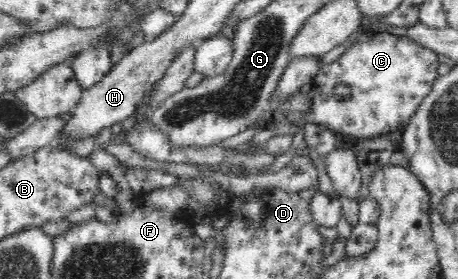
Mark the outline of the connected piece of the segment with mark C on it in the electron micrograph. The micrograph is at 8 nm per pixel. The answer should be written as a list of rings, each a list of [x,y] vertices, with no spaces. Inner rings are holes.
[[[369,29],[366,33],[357,33],[354,39],[355,42],[346,48],[345,52],[340,55],[338,59],[326,65],[320,66],[320,70],[317,72],[312,82],[311,91],[313,91],[314,96],[312,99],[311,109],[310,112],[305,113],[304,121],[306,123],[310,122],[314,124],[323,124],[326,126],[326,128],[332,130],[336,134],[345,137],[347,140],[350,138],[365,139],[375,137],[396,129],[404,130],[405,126],[409,123],[410,120],[412,120],[412,116],[416,114],[418,105],[423,101],[425,96],[428,96],[428,93],[432,90],[434,81],[438,78],[437,68],[439,63],[437,53],[432,49],[420,46],[419,44],[412,42],[409,38],[391,34],[388,31],[380,32]],[[340,84],[344,84],[350,88],[350,98],[340,100],[340,98],[335,97],[334,89]]]

